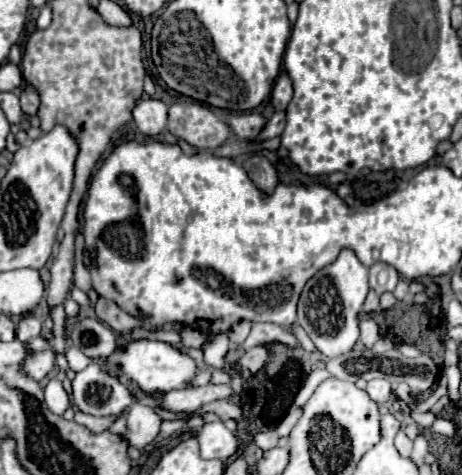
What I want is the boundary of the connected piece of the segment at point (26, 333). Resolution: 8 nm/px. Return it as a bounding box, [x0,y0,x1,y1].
[18,316,42,342]

